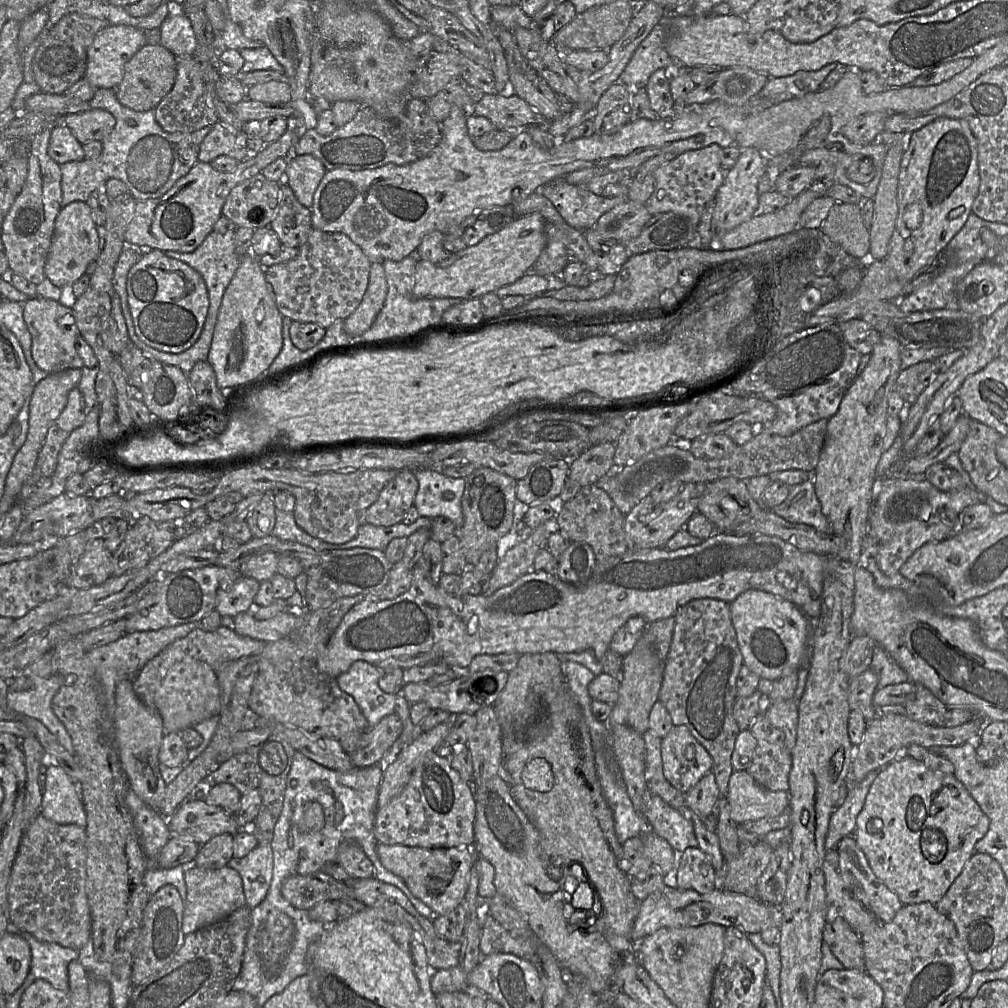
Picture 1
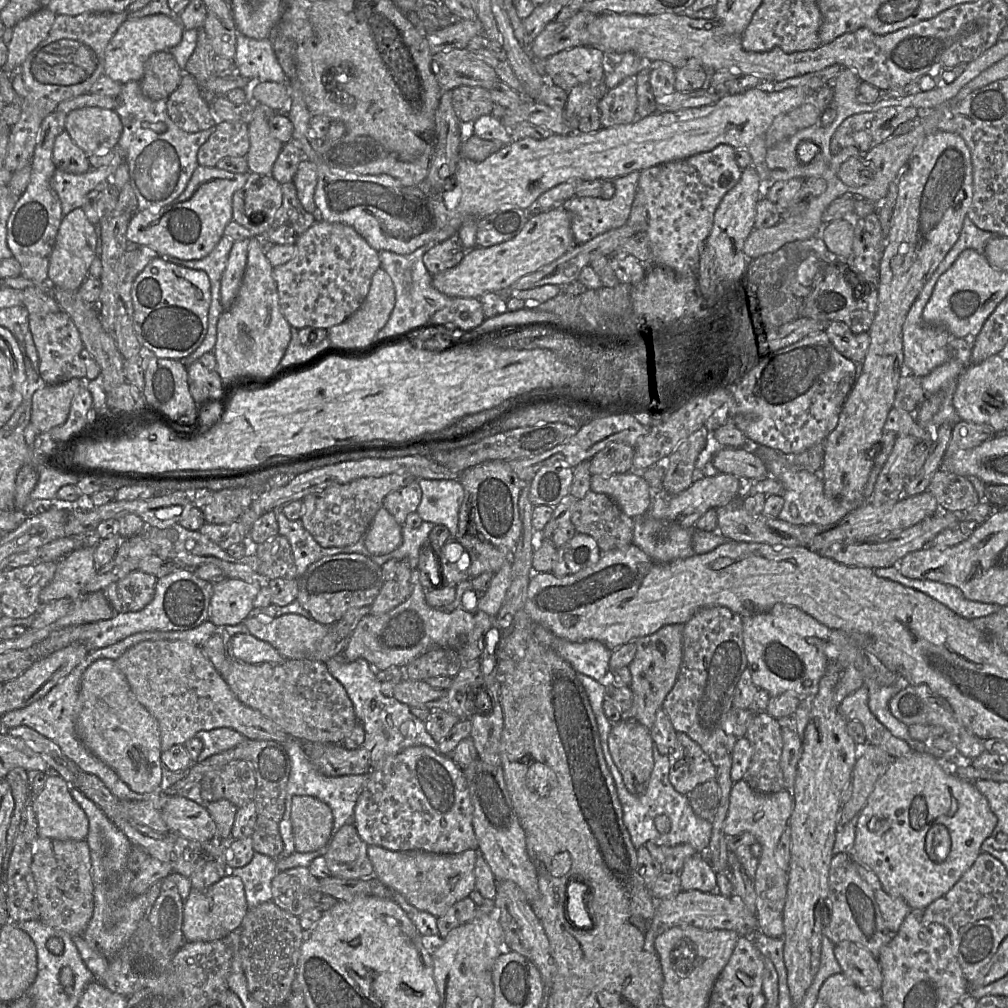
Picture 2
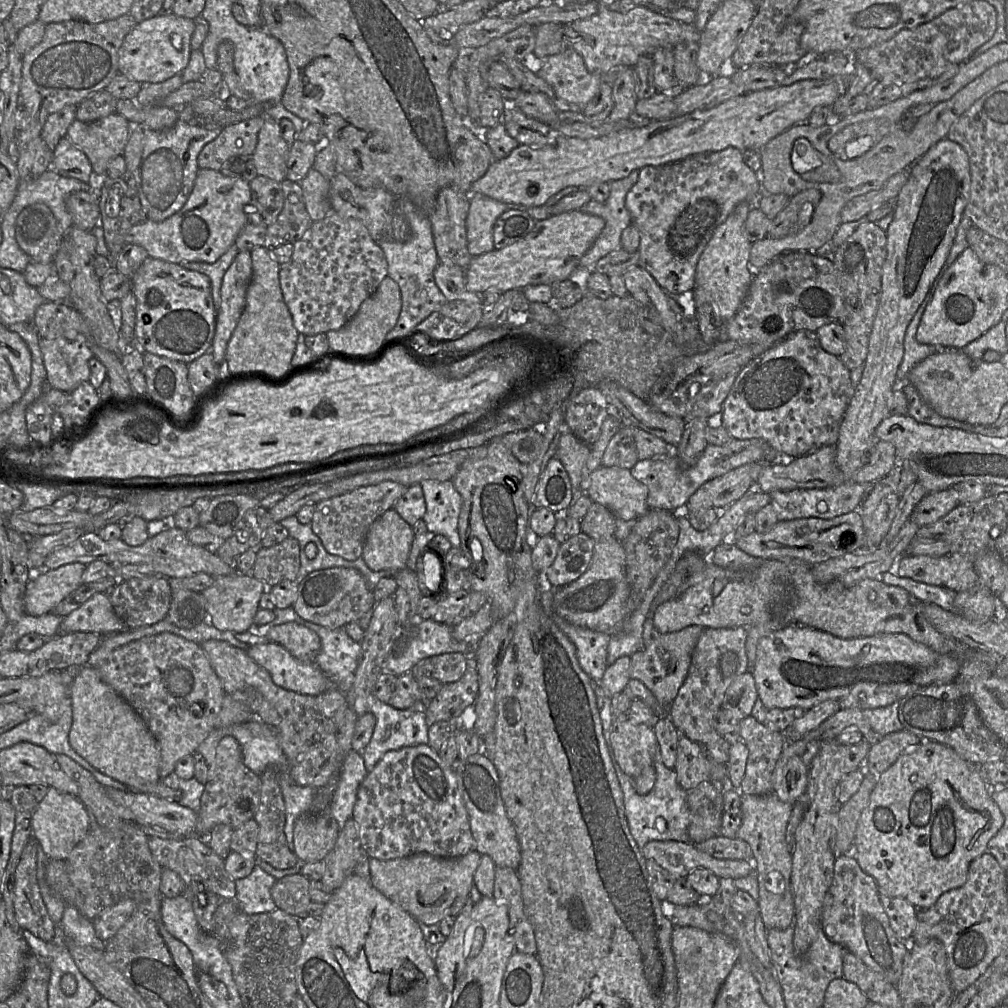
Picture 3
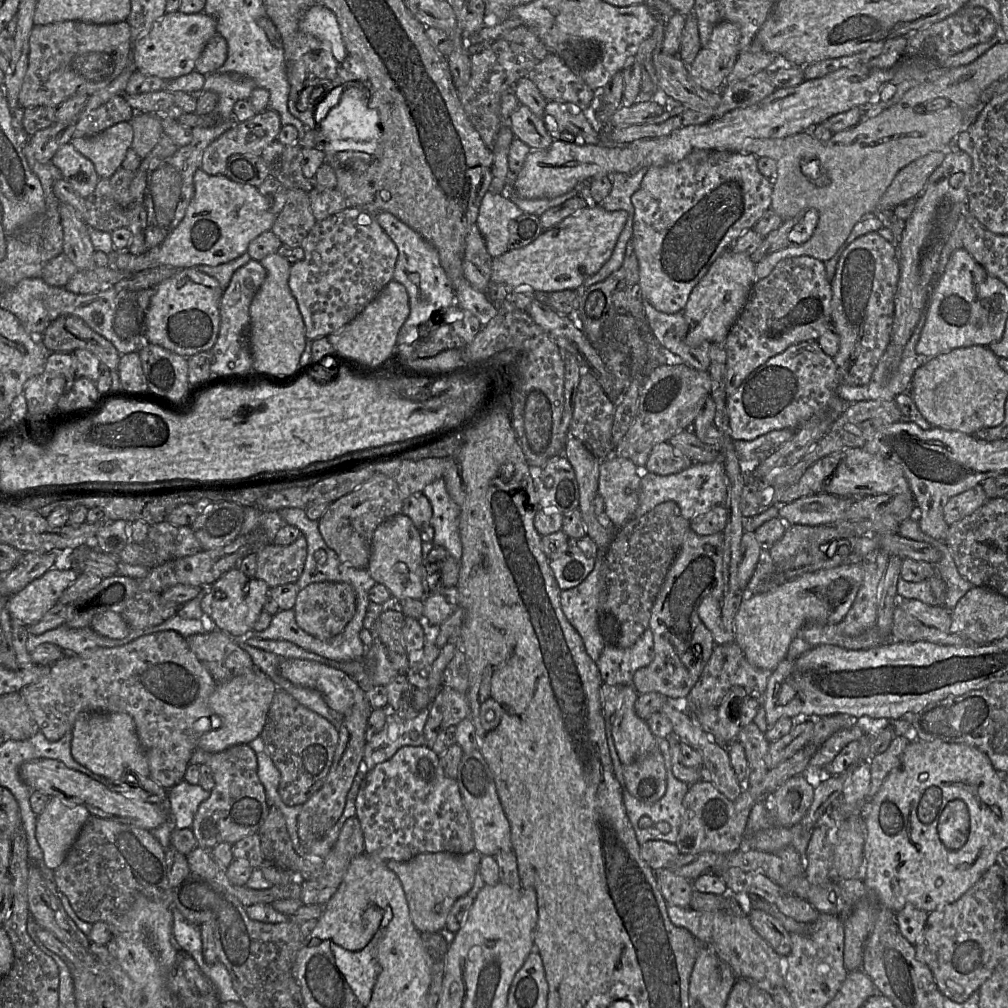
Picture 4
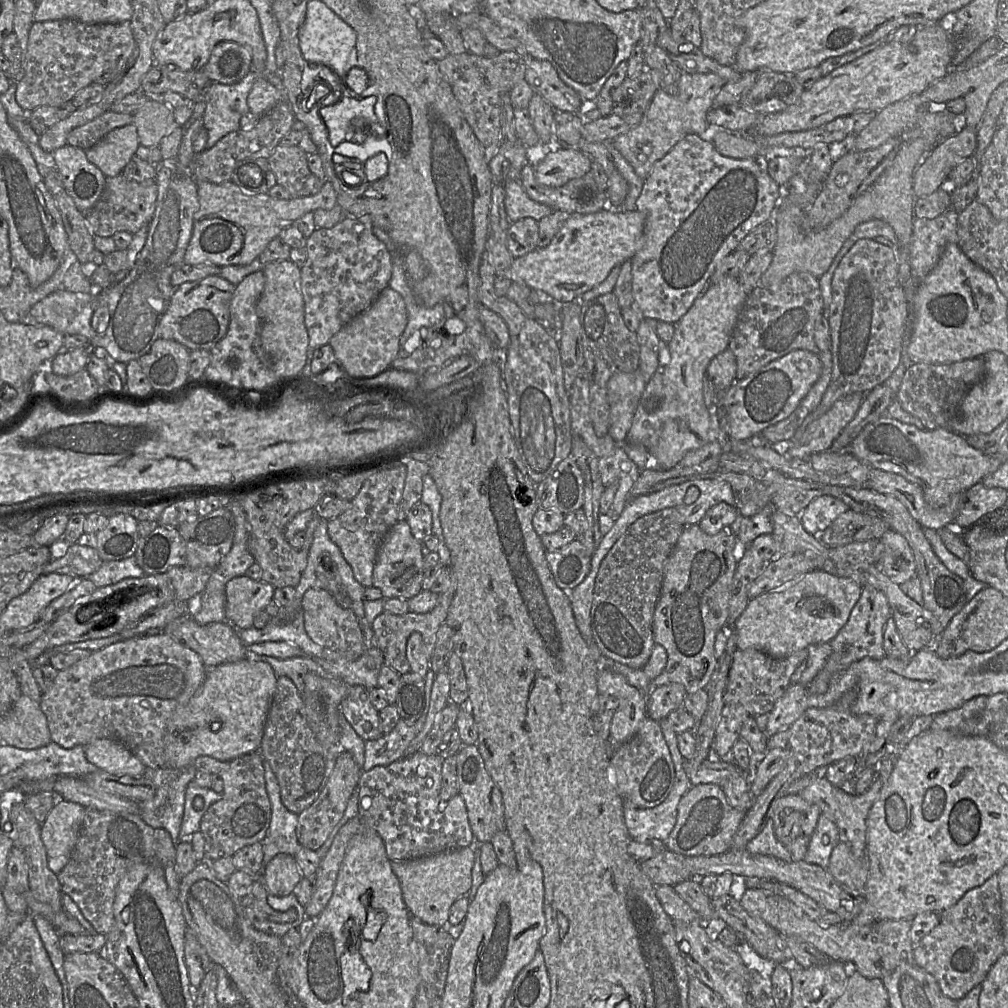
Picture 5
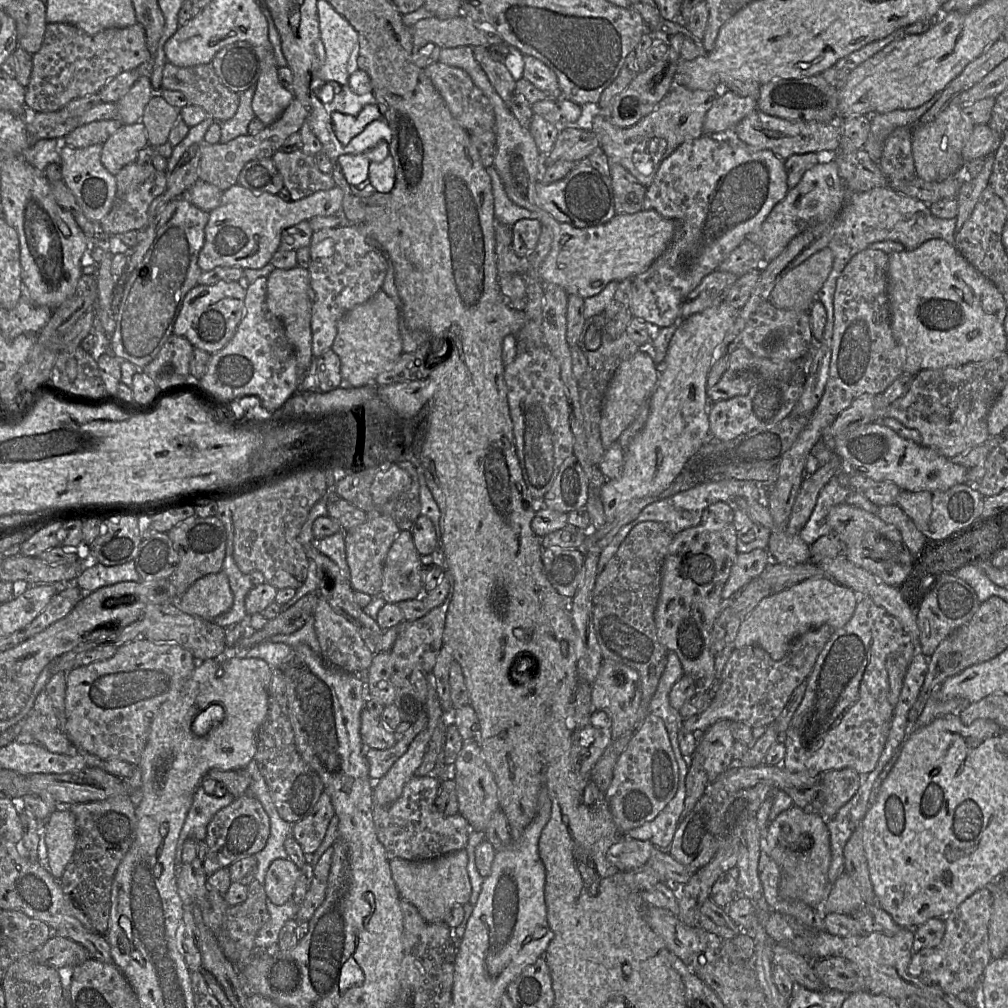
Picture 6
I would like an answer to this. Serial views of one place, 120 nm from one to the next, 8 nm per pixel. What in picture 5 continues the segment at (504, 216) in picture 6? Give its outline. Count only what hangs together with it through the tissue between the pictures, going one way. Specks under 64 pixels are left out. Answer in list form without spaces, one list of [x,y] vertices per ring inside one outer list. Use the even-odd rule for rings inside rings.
[[[507,177],[505,183],[505,211],[510,223],[523,218],[533,218],[540,221],[554,210],[547,205],[532,200],[526,193],[520,181]]]

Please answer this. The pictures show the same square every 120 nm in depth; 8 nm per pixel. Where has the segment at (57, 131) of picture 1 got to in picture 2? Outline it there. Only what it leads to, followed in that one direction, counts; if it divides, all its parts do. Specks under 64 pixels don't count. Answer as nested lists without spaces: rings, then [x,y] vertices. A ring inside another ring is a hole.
[[[66,131],[56,137],[52,158],[57,169],[70,174],[82,174],[91,169],[87,155]]]

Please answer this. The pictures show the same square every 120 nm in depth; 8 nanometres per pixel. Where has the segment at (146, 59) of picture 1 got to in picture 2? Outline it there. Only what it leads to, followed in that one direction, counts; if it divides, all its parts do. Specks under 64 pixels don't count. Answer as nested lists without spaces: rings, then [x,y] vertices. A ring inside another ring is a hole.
[[[169,51],[152,54],[139,81],[144,96],[153,101],[167,99],[179,86],[183,71]]]

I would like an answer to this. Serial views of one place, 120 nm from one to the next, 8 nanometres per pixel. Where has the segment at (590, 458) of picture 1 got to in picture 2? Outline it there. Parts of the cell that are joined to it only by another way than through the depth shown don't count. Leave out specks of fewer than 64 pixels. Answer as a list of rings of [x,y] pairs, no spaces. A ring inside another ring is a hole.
[[[610,442],[590,460],[591,475],[611,476],[632,470],[634,448],[620,442]]]

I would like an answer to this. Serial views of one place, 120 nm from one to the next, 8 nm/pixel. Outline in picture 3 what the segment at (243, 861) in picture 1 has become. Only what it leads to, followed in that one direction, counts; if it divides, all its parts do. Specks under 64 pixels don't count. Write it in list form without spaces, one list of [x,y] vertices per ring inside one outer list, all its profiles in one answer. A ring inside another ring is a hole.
[[[259,862],[251,874],[236,880],[235,899],[240,910],[246,914],[259,914],[277,909],[271,894],[271,888],[276,880],[261,867]]]

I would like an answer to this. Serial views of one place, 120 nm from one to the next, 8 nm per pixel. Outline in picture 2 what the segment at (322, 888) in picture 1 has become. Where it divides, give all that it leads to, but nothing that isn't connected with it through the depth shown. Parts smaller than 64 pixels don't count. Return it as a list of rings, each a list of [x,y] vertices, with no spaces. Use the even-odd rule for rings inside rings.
[[[308,867],[281,871],[272,881],[272,901],[297,917],[318,907],[323,895],[319,879]]]

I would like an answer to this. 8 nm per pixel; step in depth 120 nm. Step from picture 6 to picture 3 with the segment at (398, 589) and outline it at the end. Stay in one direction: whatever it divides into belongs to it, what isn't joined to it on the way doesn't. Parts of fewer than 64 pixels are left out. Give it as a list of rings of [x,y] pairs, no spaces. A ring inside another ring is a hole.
[[[392,508],[385,511],[370,526],[366,534],[362,554],[365,563],[372,571],[391,571],[397,586],[407,591],[413,614],[417,613],[418,601],[422,597],[416,571],[407,569],[407,560],[414,537],[412,526]]]

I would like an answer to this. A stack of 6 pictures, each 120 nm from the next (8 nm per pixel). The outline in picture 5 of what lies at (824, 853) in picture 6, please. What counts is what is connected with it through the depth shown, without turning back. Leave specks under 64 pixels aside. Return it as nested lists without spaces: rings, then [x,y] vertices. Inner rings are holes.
[[[800,794],[783,795],[772,803],[770,818],[776,838],[786,847],[792,861],[804,861],[821,810]]]

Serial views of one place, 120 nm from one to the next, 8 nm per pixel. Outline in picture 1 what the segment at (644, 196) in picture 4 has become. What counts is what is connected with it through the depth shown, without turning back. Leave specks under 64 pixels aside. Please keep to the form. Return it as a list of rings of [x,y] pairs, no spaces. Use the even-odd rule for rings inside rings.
[[[711,144],[707,147],[678,154],[655,171],[655,186],[645,205],[653,216],[659,213],[675,212],[690,218],[698,224],[706,205],[716,197],[725,178],[720,164],[722,147]]]

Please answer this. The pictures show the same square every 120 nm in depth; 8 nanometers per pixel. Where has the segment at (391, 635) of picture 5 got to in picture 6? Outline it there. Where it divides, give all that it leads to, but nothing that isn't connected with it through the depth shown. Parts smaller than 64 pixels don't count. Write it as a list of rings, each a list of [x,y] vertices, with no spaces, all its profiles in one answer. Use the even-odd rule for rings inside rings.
[[[448,576],[449,592],[442,605],[429,611],[424,617],[414,621],[403,621],[398,626],[398,636],[391,649],[395,671],[409,677],[414,669],[421,669],[431,674],[438,654],[443,647],[443,635],[446,623],[446,614],[454,594],[454,579]]]

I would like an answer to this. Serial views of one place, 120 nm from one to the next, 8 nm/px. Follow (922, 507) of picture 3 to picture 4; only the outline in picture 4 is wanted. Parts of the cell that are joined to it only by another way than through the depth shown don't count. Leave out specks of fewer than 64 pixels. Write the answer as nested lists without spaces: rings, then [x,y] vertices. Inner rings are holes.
[[[981,484],[948,499],[943,508],[944,520],[951,525],[976,511],[988,500]]]

